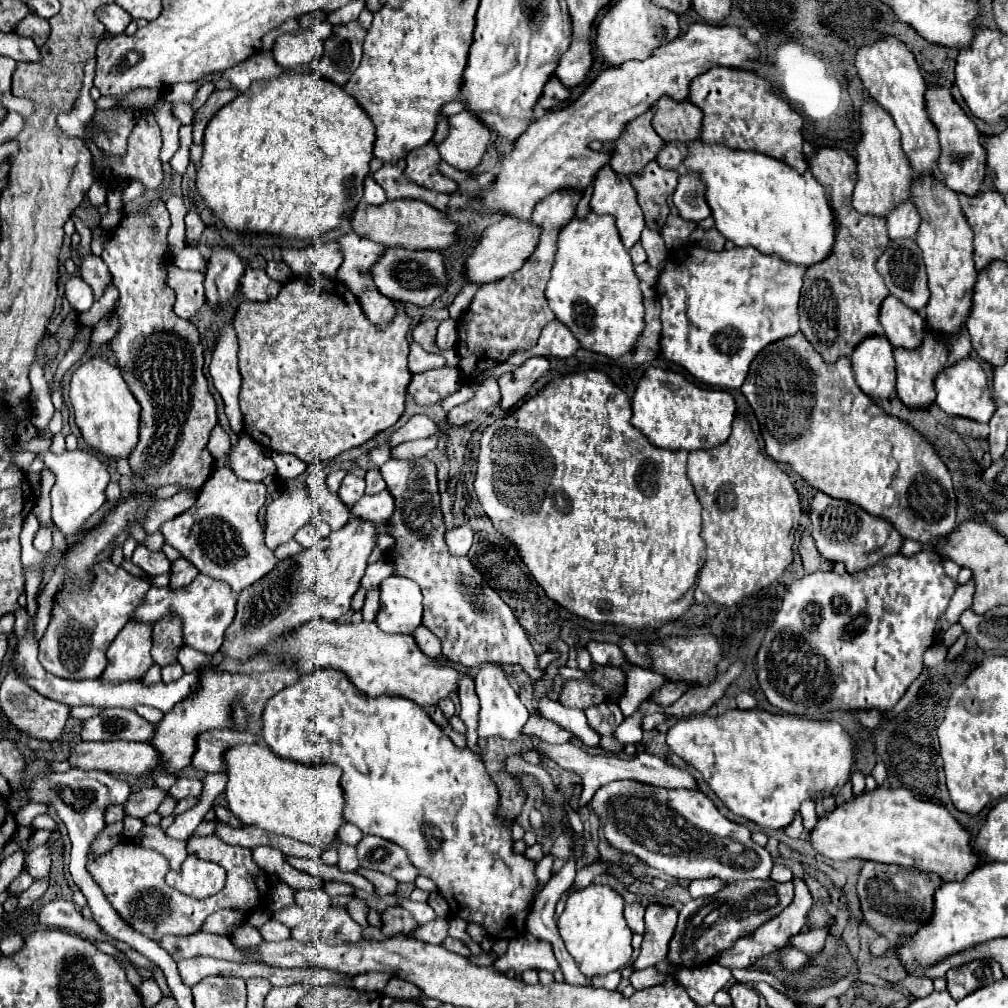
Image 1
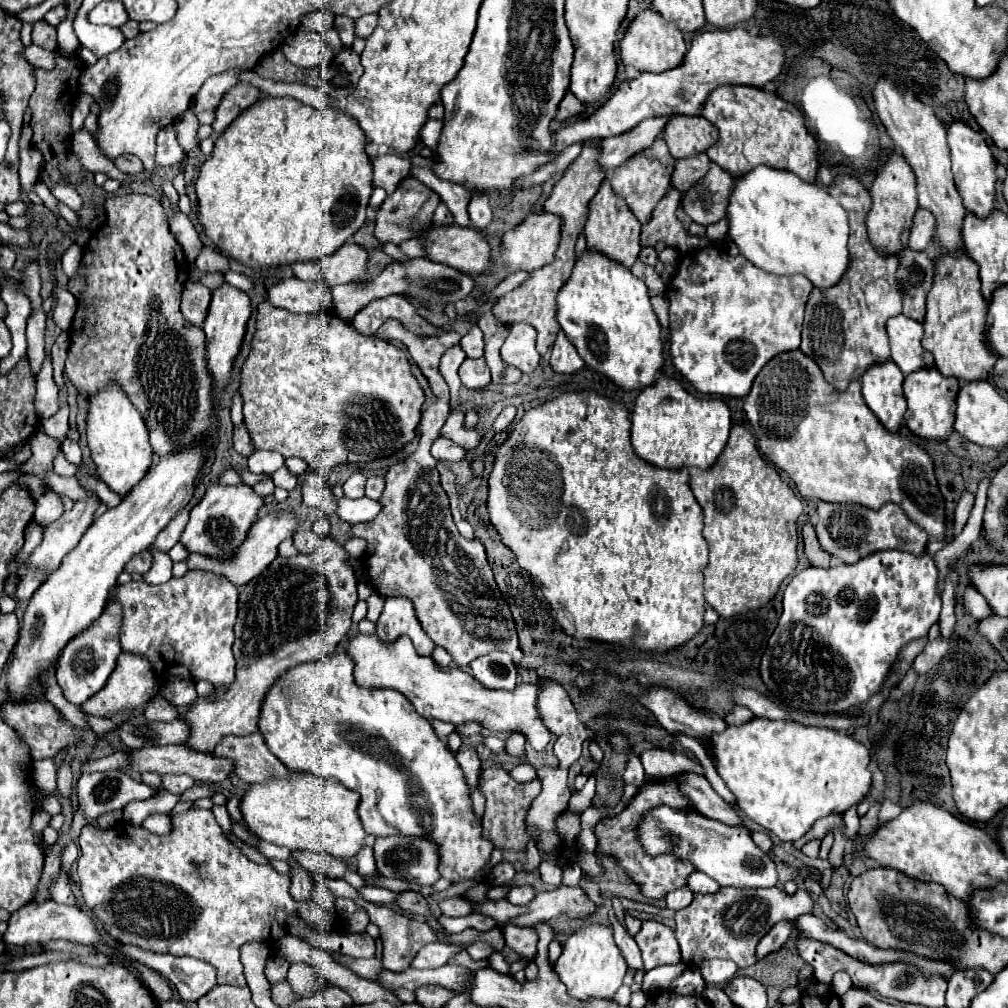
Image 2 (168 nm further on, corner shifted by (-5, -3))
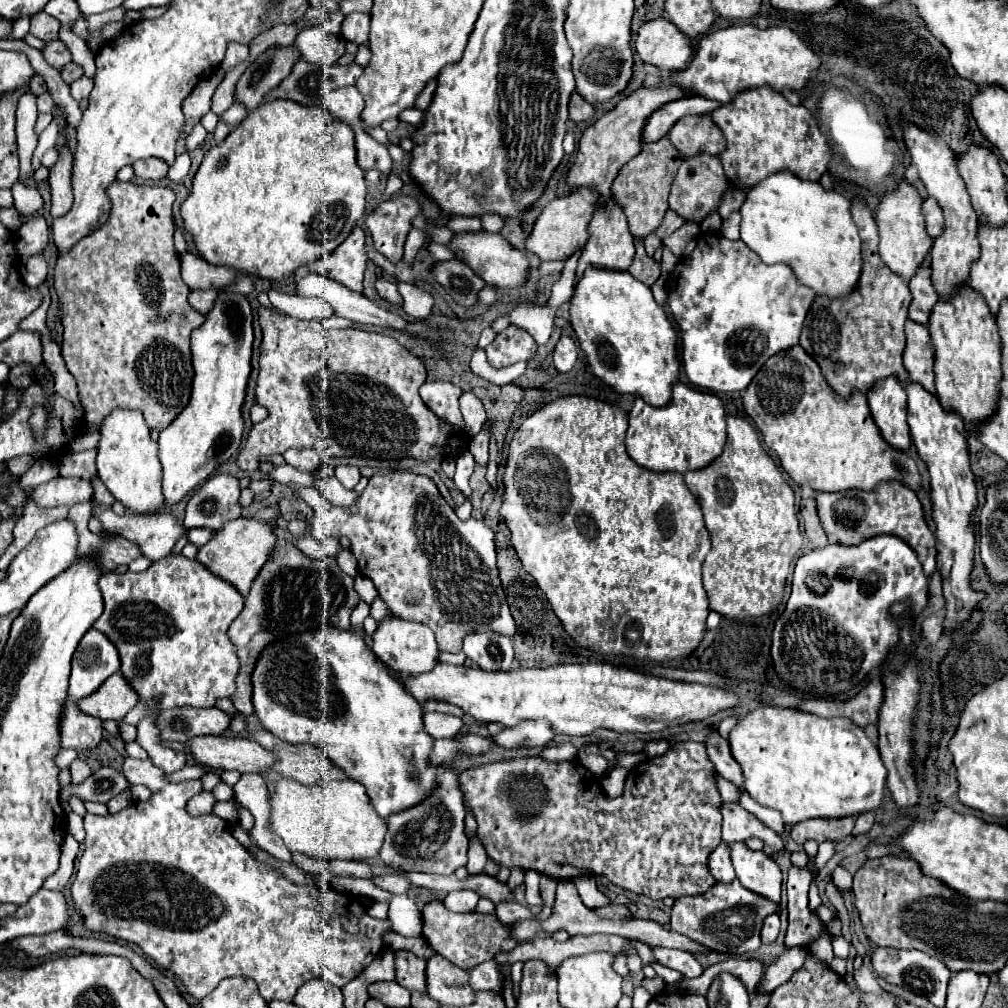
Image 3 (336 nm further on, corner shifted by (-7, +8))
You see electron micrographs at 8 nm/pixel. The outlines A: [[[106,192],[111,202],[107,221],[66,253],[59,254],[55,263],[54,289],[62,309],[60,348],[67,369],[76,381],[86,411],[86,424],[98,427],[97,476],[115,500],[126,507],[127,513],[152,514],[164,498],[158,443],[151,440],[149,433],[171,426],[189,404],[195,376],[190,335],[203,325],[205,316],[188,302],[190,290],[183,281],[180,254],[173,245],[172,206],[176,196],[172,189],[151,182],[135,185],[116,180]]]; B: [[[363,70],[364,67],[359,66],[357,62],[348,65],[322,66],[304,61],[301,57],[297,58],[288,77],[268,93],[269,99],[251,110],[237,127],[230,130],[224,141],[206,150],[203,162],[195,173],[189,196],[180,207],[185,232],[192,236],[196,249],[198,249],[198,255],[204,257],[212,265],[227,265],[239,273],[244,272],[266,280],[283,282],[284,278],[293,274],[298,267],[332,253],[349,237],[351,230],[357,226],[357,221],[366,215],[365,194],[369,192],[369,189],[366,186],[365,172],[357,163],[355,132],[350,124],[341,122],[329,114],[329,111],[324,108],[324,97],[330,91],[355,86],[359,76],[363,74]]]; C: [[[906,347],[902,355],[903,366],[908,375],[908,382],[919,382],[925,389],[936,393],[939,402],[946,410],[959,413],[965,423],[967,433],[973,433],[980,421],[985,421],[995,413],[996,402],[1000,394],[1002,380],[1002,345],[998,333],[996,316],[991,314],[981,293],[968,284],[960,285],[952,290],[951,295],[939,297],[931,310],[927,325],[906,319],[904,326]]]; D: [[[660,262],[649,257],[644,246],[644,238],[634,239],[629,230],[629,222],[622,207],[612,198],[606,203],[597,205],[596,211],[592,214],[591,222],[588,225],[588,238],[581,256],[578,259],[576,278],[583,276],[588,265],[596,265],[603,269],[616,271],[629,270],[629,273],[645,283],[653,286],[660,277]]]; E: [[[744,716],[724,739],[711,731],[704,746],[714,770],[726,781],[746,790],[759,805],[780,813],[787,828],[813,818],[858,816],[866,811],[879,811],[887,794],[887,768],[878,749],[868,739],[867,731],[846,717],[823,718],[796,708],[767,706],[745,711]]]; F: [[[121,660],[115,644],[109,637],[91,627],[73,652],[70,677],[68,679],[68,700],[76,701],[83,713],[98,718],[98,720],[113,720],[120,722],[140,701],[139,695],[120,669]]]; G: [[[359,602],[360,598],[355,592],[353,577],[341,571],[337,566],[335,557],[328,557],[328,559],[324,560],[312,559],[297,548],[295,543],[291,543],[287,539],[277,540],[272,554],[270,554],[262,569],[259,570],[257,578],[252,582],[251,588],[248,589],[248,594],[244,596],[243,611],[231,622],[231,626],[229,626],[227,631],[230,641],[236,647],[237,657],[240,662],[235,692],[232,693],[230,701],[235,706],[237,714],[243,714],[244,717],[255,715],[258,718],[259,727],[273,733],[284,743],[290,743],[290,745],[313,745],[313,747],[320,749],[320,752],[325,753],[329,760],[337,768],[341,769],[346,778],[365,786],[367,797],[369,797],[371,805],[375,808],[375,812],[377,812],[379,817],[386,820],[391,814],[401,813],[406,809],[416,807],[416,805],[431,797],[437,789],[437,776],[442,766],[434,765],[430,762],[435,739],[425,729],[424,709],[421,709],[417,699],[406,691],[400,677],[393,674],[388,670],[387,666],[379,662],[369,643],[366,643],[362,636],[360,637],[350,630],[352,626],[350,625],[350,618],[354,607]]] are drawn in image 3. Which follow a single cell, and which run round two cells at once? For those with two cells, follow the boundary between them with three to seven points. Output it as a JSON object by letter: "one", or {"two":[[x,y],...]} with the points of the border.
{"A":{"two":[[98,427],[113,408],[121,407],[138,409],[144,416],[149,430]]},"B":{"two":[[269,99],[290,98],[305,105],[323,106]]},"C":{"two":[[926,325],[930,338],[929,342],[933,350],[933,372],[936,392]]},"D":{"two":[[635,239],[633,241],[635,251],[628,269]]},"E":{"two":[[728,739],[731,756],[739,765],[742,773],[744,788]]},"F":{"two":[[119,669],[115,670],[90,694],[76,701]]},"G":{"two":[[349,630],[321,627],[286,635],[271,643],[260,654],[251,673],[254,714]]}}

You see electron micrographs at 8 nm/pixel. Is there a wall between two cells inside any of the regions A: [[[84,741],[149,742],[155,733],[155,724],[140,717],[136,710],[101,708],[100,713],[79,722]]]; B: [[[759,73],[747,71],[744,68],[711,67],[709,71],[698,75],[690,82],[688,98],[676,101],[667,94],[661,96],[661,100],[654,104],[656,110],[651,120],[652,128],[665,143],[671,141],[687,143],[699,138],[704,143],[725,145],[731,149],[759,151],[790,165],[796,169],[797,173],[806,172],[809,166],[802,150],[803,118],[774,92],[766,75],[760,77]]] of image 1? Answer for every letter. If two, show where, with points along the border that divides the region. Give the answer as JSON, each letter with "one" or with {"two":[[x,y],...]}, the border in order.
{"A":"one","B":{"two":[[686,98],[701,111],[699,137]]}}

